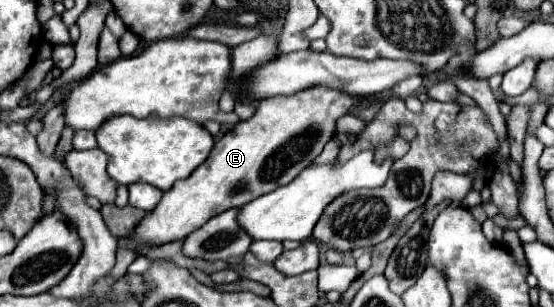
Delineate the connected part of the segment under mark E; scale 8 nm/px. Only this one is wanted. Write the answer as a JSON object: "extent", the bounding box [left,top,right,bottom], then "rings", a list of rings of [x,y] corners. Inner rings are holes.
{"extent":[119,86,361,250],"rings":[[[313,86],[291,96],[271,96],[261,100],[255,114],[245,122],[237,122],[233,130],[229,130],[219,142],[215,142],[209,158],[189,178],[173,184],[173,188],[163,194],[157,208],[139,222],[139,226],[133,232],[133,238],[121,240],[119,246],[137,250],[139,244],[165,244],[181,240],[189,236],[193,230],[201,228],[207,220],[211,220],[211,216],[217,216],[229,208],[241,208],[247,202],[263,196],[265,192],[273,192],[289,184],[323,152],[325,144],[335,136],[337,120],[349,114],[359,104],[359,100],[361,96],[353,96],[327,86]]]}

